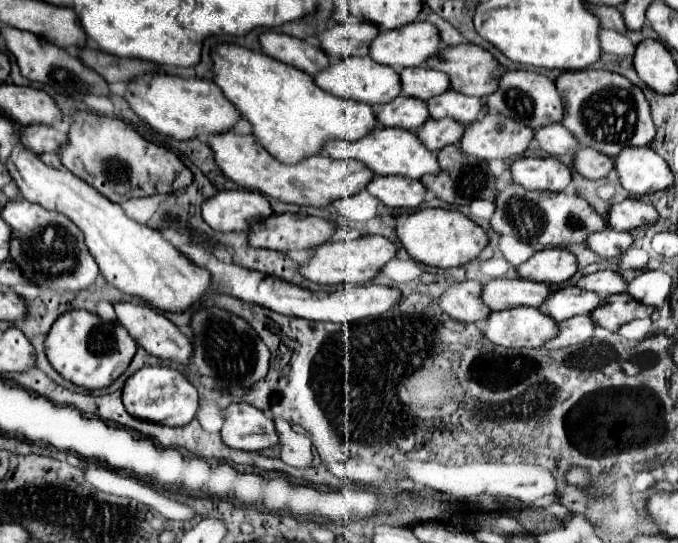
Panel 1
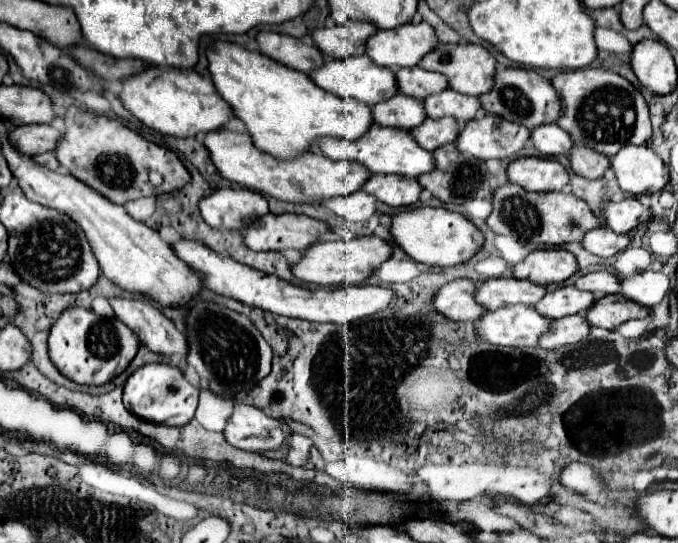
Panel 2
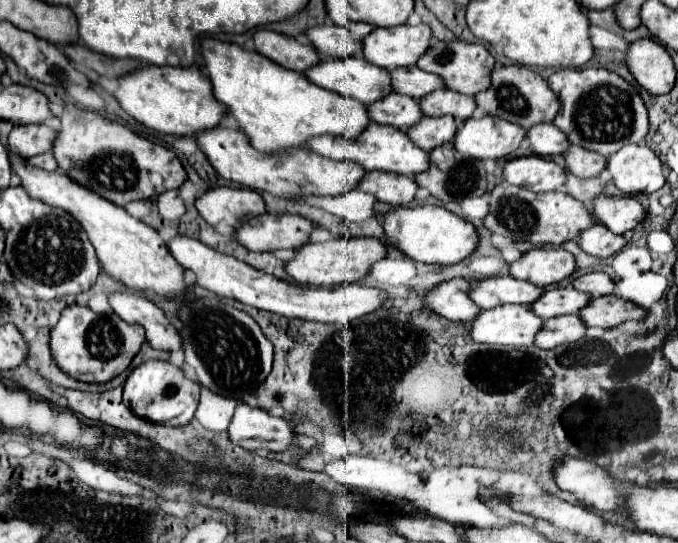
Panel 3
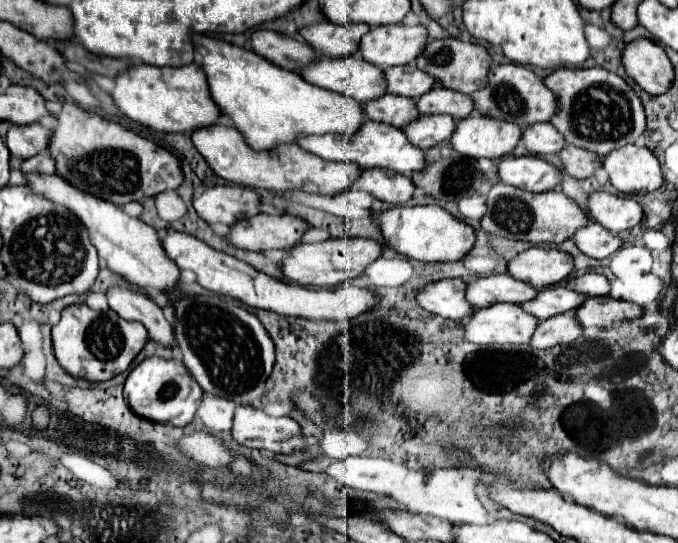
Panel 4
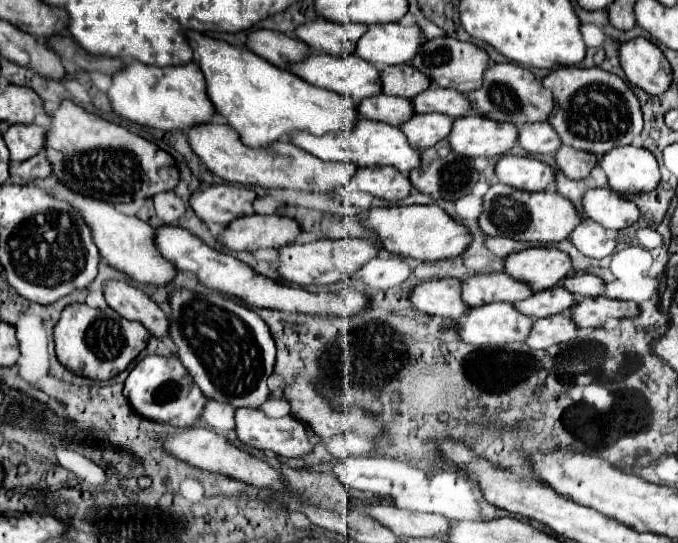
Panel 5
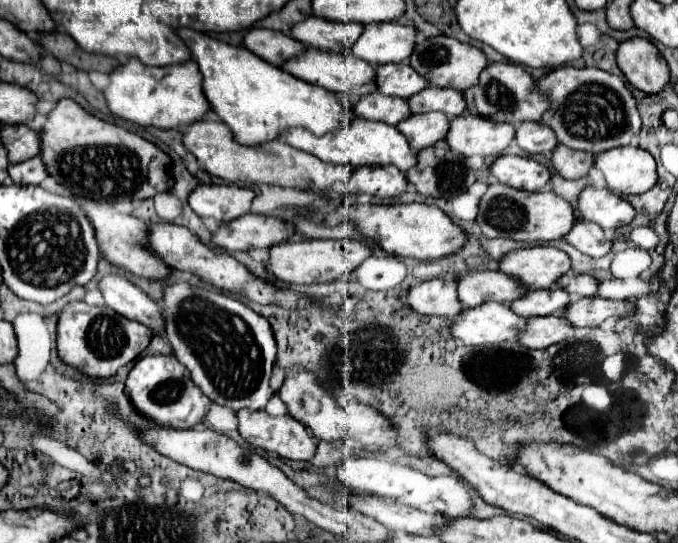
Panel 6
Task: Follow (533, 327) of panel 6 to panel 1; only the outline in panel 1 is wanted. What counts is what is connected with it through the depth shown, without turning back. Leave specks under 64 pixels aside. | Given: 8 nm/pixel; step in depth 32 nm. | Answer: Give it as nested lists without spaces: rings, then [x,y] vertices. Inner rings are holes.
[[[574,316],[568,318],[564,322],[560,322],[560,334],[554,340],[548,340],[544,346],[554,350],[554,348],[566,348],[572,344],[580,344],[586,342],[588,338],[594,336],[596,332],[596,324],[590,316]]]

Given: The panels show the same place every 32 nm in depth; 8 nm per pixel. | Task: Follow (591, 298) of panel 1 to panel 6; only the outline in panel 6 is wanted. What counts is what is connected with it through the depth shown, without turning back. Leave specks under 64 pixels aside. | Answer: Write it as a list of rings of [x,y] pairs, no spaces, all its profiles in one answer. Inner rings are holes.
[[[548,288],[548,290],[530,290],[524,298],[512,302],[512,310],[520,316],[534,318],[564,312],[568,304],[570,304],[568,292],[564,292],[562,288]]]

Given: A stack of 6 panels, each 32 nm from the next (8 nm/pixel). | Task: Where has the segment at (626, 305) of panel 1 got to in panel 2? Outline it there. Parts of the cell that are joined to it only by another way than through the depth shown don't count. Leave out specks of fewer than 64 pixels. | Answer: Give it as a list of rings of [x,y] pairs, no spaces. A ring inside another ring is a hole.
[[[622,294],[604,296],[600,298],[584,316],[592,326],[600,326],[606,330],[616,330],[620,324],[632,318],[646,318],[650,316],[650,308],[624,298]]]

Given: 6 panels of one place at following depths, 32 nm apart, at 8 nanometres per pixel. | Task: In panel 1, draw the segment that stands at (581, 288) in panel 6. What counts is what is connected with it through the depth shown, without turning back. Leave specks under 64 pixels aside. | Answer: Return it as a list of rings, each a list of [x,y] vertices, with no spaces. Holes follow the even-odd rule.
[[[600,270],[588,276],[582,276],[578,282],[578,288],[592,290],[602,298],[608,298],[612,294],[622,294],[626,292],[626,280],[622,278],[620,272],[614,270]]]

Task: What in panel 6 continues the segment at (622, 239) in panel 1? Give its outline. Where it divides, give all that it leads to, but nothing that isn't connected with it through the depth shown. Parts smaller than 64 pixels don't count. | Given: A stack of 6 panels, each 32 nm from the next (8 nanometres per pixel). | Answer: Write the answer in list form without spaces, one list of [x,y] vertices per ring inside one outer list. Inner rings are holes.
[[[588,220],[576,222],[574,228],[566,234],[566,240],[582,254],[592,258],[602,258],[612,250],[610,236],[606,236],[606,232],[598,224]]]

